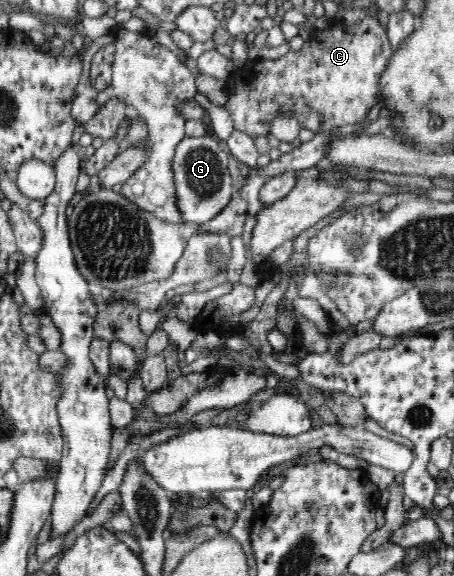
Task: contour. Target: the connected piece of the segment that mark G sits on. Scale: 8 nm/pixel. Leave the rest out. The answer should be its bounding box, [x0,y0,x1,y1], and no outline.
[173,135,234,225]

